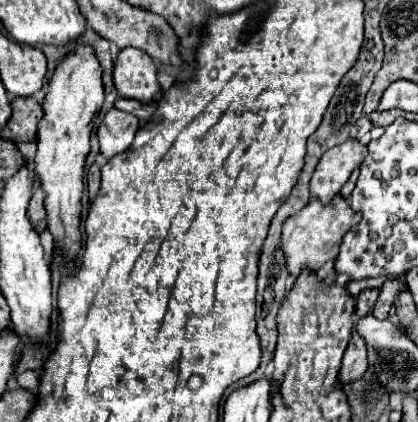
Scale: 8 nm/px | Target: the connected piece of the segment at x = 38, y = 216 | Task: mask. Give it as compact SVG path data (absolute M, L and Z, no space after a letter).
M36 189L30 205L28 205L28 215L30 219L34 221L38 233L42 233L46 229L46 209L44 209L44 191L42 189Z

